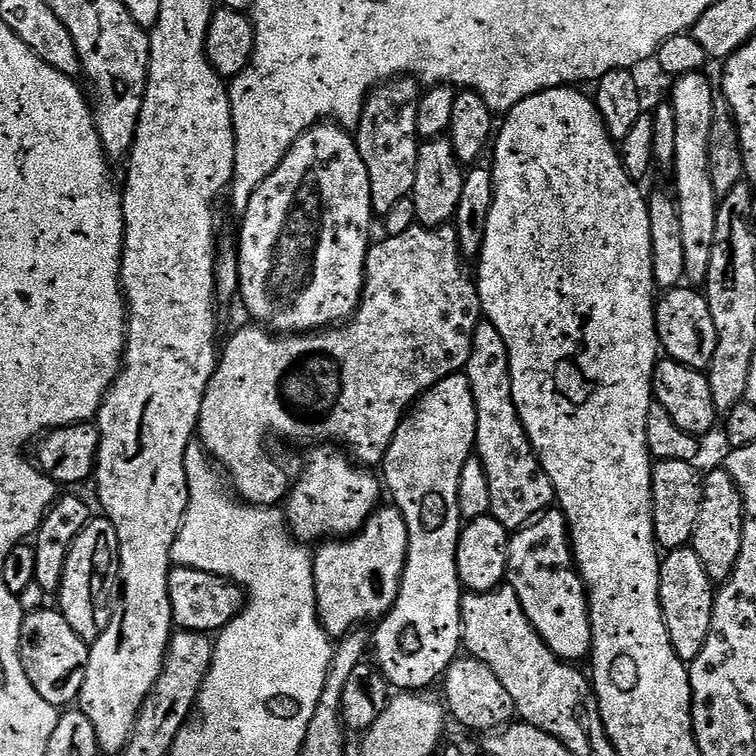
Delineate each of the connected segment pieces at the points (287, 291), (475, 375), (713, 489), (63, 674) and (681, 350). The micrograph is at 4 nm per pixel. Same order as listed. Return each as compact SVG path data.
M321 122L302 133L294 142L294 146L282 158L274 174L270 174L270 178L266 178L256 187L248 203L246 214L242 217L241 224L244 225L240 228L240 236L238 235L239 243L243 251L245 248L250 255L256 256L257 262L268 271L265 276L244 274L240 277L240 292L242 300L244 296L244 308L256 319L253 321L276 334L314 332L347 321L360 307L360 301L364 295L364 267L370 247L368 235L372 232L372 220L374 221L374 213L370 202L370 174L366 174L366 162L362 162L362 154L358 154L358 146L353 133L347 127L335 122Z
M482 322L474 330L466 375L470 378L470 390L474 394L474 406L478 414L474 452L479 456L482 466L486 470L486 478L490 478L490 515L502 527L519 530L524 525L532 523L540 513L547 512L553 507L556 491L550 478L544 473L540 459L536 457L536 452L532 449L532 443L528 441L528 435L522 426L518 410L514 406L506 342L502 338L502 334L498 334L498 330L493 324Z
M727 467L714 469L709 476L703 477L703 482L702 510L698 514L698 526L692 535L690 547L696 551L698 558L702 558L702 566L706 566L706 574L710 579L723 582L730 578L742 550L744 499L738 486L730 478Z
M45 606L39 612L25 615L20 631L20 657L26 670L26 678L42 694L46 702L58 709L72 706L79 701L82 682L86 682L86 666L90 645L74 630L70 630L70 622L55 607Z
M692 286L667 289L656 302L656 333L667 359L701 370L706 370L714 362L718 330L714 330L714 318L710 314L710 306L703 291Z

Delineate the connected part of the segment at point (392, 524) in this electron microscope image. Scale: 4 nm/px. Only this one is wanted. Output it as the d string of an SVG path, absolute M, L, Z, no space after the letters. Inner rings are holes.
M395 506L384 507L377 507L355 536L329 539L314 552L316 612L329 637L345 636L364 626L367 620L379 621L398 598L408 557L408 531L404 515Z

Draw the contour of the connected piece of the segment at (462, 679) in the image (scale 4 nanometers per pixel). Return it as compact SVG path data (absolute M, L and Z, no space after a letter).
M467 654L461 655L452 665L445 670L442 677L444 684L443 703L446 705L446 712L452 716L464 728L472 732L484 732L492 734L497 730L503 730L517 719L514 698L506 691L506 686L498 682L494 670L486 666L486 662L477 660L476 657Z

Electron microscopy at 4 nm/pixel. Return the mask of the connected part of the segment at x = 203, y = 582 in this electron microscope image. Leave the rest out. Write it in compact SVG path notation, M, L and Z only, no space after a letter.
M187 566L173 567L168 573L168 593L173 625L185 632L219 633L244 609L246 603L245 589L233 580Z

